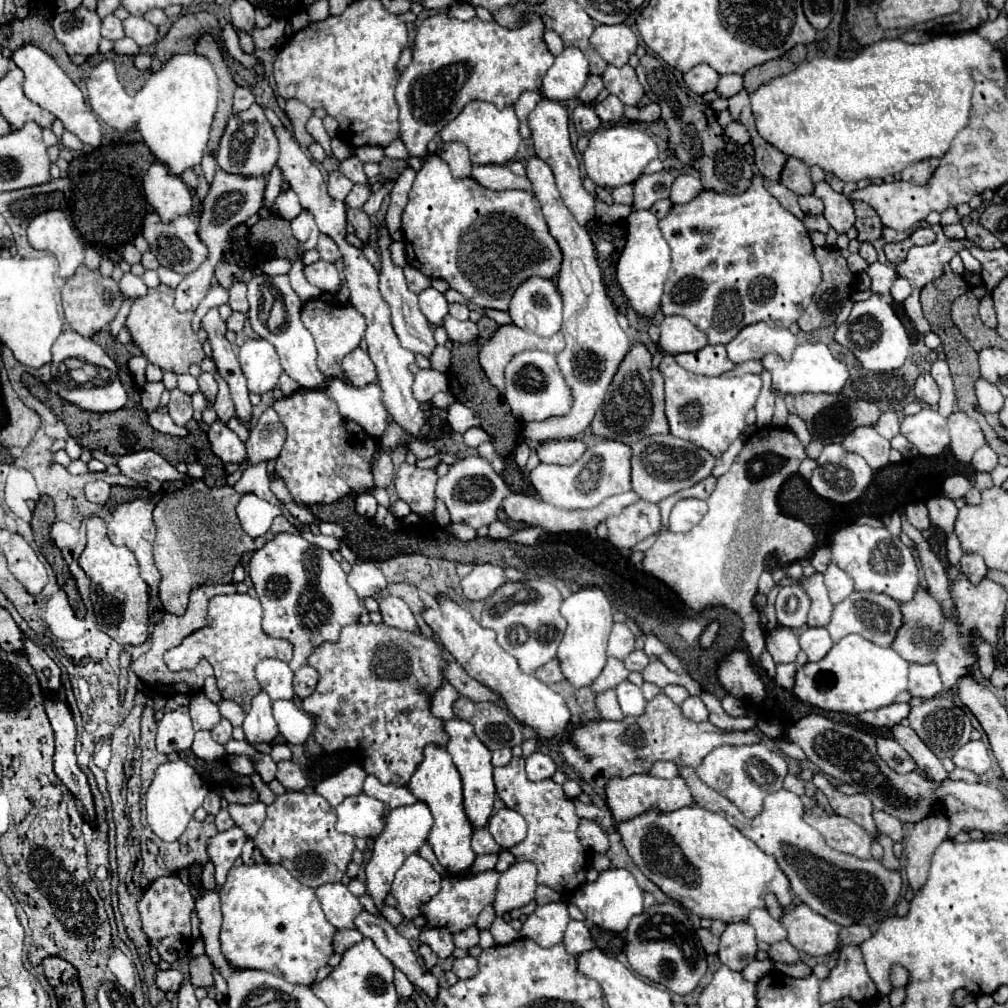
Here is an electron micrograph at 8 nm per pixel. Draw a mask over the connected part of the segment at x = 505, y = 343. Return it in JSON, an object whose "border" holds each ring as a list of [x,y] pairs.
{"border":[[[500,325],[496,333],[482,343],[480,347],[480,365],[490,379],[490,383],[498,389],[504,391],[504,367],[506,363],[520,351],[526,349],[542,349],[546,353],[560,353],[564,349],[564,335],[556,333],[548,339],[528,333],[516,325]]]}

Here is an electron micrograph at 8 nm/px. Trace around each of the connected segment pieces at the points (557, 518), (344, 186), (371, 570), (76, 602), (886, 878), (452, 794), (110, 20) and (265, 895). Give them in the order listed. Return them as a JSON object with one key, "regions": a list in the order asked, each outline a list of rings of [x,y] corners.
{"regions":[[[[634,491],[626,493],[626,497],[612,497],[608,499],[608,503],[604,505],[598,505],[594,509],[556,509],[554,505],[548,505],[546,501],[534,497],[534,495],[526,495],[526,493],[510,493],[504,501],[502,501],[502,507],[506,511],[506,515],[514,521],[522,521],[526,525],[542,525],[546,531],[552,531],[552,533],[562,533],[562,531],[590,531],[594,529],[598,523],[602,523],[606,517],[612,515],[618,515],[626,507],[636,503],[640,499]]],[[[334,171],[330,173],[330,179],[328,179],[328,195],[332,199],[338,199],[338,201],[344,201],[346,195],[350,193],[352,189],[352,181],[348,181],[348,177],[344,177],[340,171]]],[[[356,561],[348,573],[350,587],[360,599],[370,597],[386,587],[386,577],[374,561]]],[[[42,495],[38,505],[36,505],[36,511],[34,511],[34,517],[32,517],[32,531],[34,531],[34,541],[40,549],[40,553],[46,557],[46,561],[52,565],[56,577],[58,577],[58,585],[66,591],[68,595],[68,601],[76,613],[76,617],[84,617],[86,615],[86,607],[78,595],[78,589],[76,589],[76,581],[74,577],[70,575],[68,571],[68,565],[64,563],[62,555],[60,555],[60,549],[54,545],[52,537],[50,537],[50,527],[54,523],[54,503],[48,495]]],[[[678,767],[680,777],[684,777],[696,805],[724,815],[742,835],[752,839],[764,853],[776,857],[776,863],[784,871],[784,875],[790,881],[790,887],[794,895],[806,903],[812,911],[824,915],[826,919],[838,923],[838,925],[872,925],[886,917],[888,909],[894,907],[900,889],[902,889],[902,877],[896,869],[884,867],[876,859],[858,859],[840,851],[834,851],[826,845],[824,837],[816,833],[806,821],[804,821],[804,807],[796,793],[780,789],[766,797],[764,811],[754,817],[746,819],[734,803],[730,803],[724,795],[702,783],[692,767]]],[[[428,745],[424,749],[424,761],[418,765],[416,773],[412,775],[408,789],[412,789],[412,795],[418,801],[424,801],[432,811],[434,825],[428,835],[428,843],[432,845],[438,863],[452,877],[468,877],[476,859],[476,853],[472,853],[472,847],[470,847],[474,829],[472,829],[472,821],[468,821],[468,815],[464,813],[462,779],[448,751],[438,745]]],[[[108,15],[104,21],[102,21],[102,37],[110,39],[110,41],[118,41],[124,37],[124,31],[122,31],[122,21],[116,19],[114,15]]],[[[262,863],[262,865],[240,865],[232,867],[226,883],[220,891],[222,901],[222,953],[224,957],[240,969],[262,969],[276,975],[282,975],[288,983],[294,985],[312,985],[316,971],[326,965],[332,951],[332,935],[336,927],[332,927],[324,911],[310,887],[298,883],[282,865]]]]}

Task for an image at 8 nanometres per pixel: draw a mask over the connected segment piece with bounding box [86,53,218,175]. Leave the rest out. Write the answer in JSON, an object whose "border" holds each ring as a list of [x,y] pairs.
{"border":[[[176,53],[176,57],[170,57],[168,63],[164,63],[164,67],[158,73],[152,73],[146,79],[144,87],[136,93],[136,97],[130,97],[128,93],[124,93],[124,87],[118,81],[114,63],[102,61],[90,73],[86,81],[86,91],[88,91],[88,101],[90,101],[92,111],[102,121],[106,121],[110,127],[114,127],[120,133],[126,133],[130,127],[136,127],[142,133],[148,149],[154,153],[156,159],[160,159],[170,169],[170,173],[180,175],[184,169],[200,163],[202,155],[206,153],[210,125],[212,125],[212,117],[216,113],[216,103],[218,103],[218,79],[212,69],[212,63],[206,57],[200,57],[198,53]]]}

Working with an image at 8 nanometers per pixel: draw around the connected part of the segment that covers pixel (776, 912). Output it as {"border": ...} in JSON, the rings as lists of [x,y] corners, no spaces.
{"border":[[[768,893],[768,897],[766,897],[766,909],[768,909],[768,913],[772,917],[782,917],[784,915],[784,907],[776,901],[774,893]]]}

